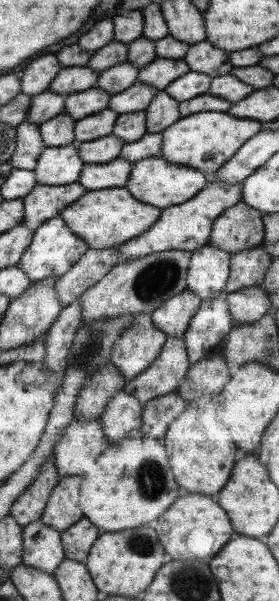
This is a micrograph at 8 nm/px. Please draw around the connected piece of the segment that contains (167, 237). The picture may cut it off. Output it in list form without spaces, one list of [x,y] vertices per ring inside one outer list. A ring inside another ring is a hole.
[[[211,182],[186,202],[163,209],[159,218],[147,228],[144,234],[139,234],[134,240],[119,245],[115,264],[167,250],[191,252],[199,246],[207,245],[210,240],[211,224],[215,218],[237,202],[240,202],[240,184],[223,185]]]

